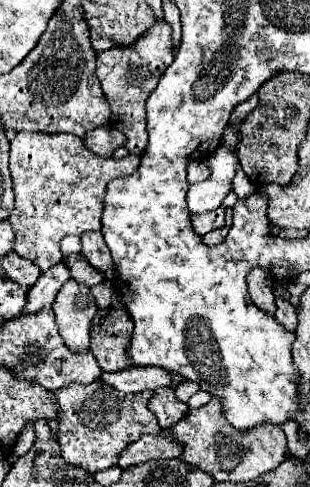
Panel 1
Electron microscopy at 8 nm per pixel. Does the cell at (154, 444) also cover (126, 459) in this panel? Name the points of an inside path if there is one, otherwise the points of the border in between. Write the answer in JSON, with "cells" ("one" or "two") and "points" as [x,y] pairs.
{"cells":"one","points":[[138,457]]}

